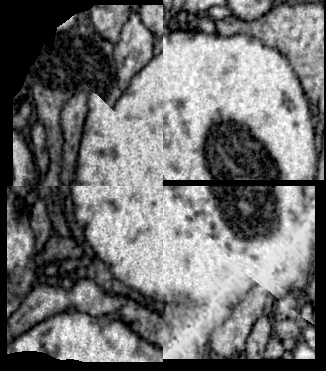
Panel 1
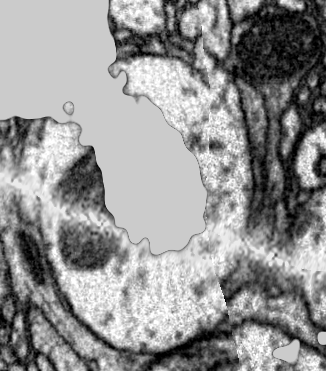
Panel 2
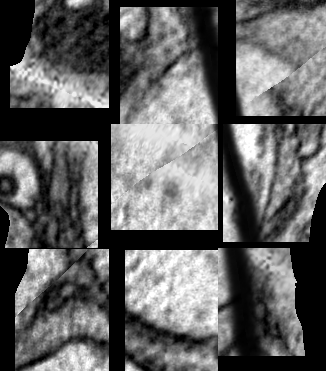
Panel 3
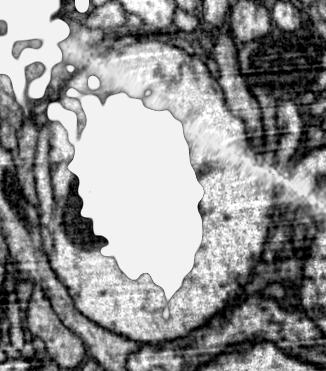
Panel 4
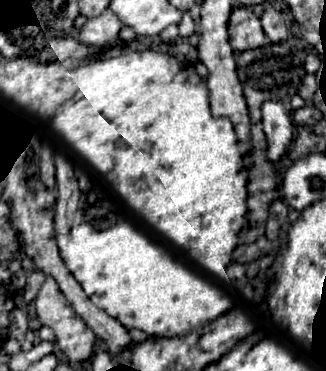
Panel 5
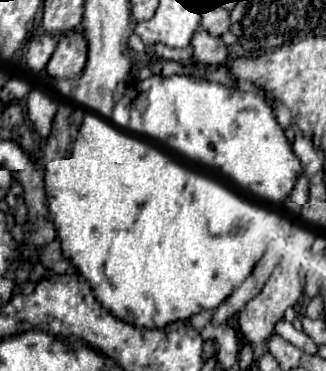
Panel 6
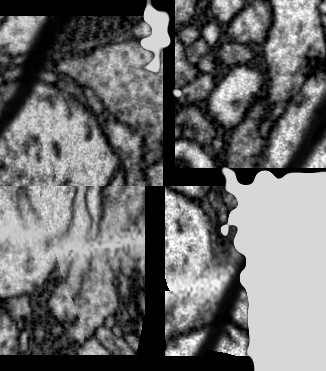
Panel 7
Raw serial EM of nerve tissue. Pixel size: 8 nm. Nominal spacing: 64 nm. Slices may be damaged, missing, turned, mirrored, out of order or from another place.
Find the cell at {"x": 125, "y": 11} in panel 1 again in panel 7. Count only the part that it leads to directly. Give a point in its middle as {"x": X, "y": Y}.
{"x": 249, "y": 26}

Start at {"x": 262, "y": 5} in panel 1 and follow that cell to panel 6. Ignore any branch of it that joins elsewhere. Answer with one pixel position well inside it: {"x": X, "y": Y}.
{"x": 209, "y": 49}

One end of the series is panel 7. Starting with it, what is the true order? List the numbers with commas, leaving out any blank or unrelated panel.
7, 6, 5, 4, 3, 2, 1

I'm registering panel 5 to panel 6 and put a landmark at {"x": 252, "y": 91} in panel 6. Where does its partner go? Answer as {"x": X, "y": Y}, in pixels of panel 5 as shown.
{"x": 76, "y": 104}

